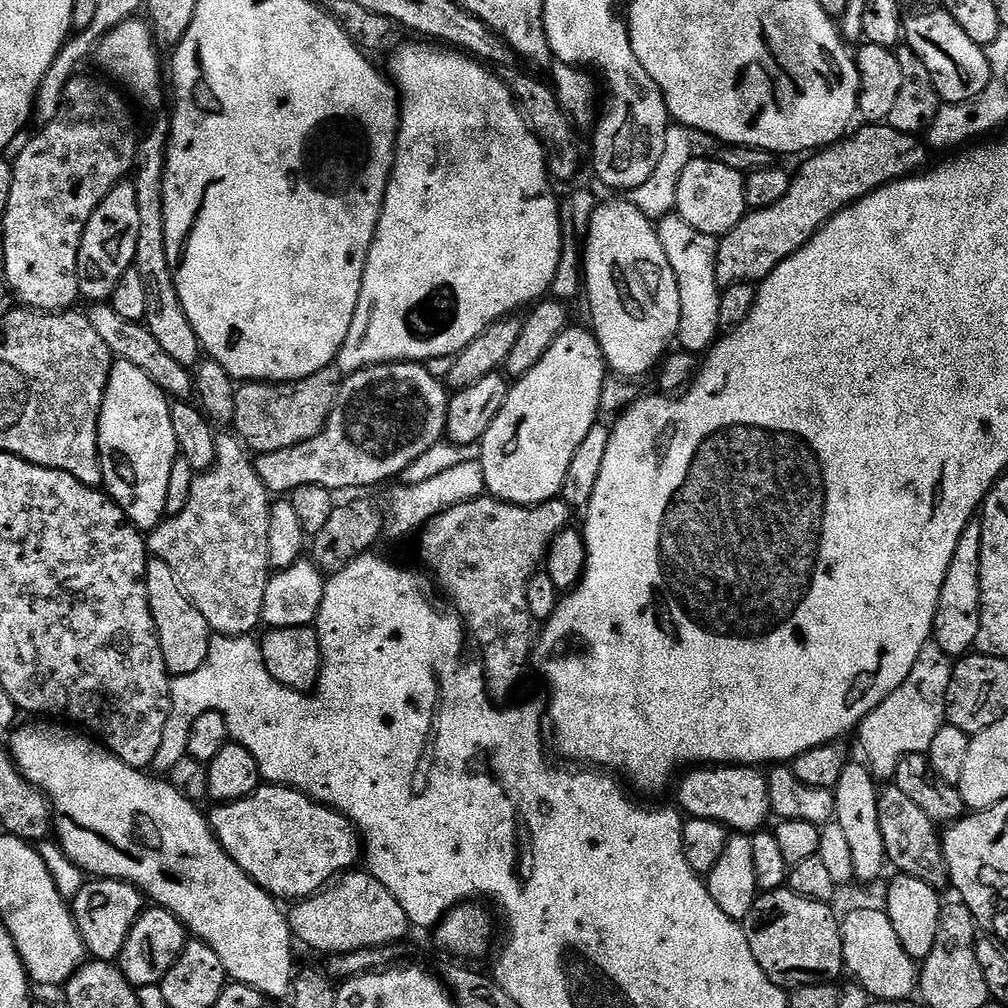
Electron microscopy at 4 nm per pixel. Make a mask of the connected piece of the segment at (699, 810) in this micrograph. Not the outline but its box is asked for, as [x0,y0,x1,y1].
[675,766,770,834]

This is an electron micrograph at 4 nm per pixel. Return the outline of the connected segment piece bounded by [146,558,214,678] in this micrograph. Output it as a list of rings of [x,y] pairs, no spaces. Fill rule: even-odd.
[[[149,559],[146,570],[146,594],[169,677],[194,674],[194,670],[198,670],[198,666],[206,662],[206,654],[210,650],[210,642],[214,635],[206,618],[202,618],[202,614],[194,610],[190,598],[182,594],[182,586],[178,586],[178,581],[174,579],[174,573],[170,571],[170,566],[166,566],[166,562]]]

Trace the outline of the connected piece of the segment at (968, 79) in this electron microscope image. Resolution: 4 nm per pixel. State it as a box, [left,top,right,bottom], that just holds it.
[904,10,990,104]

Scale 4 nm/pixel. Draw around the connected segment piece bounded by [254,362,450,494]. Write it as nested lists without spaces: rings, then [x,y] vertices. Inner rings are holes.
[[[420,362],[370,364],[357,372],[349,372],[341,379],[340,392],[324,429],[298,446],[257,455],[254,460],[256,473],[272,494],[290,494],[298,490],[298,486],[322,486],[336,494],[343,488],[372,488],[383,480],[402,475],[415,460],[422,459],[442,440],[449,399],[445,381],[434,378]]]

